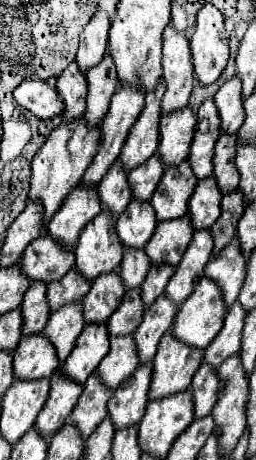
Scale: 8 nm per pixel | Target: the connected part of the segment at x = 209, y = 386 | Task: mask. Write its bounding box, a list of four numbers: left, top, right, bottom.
[191,364,217,420]

